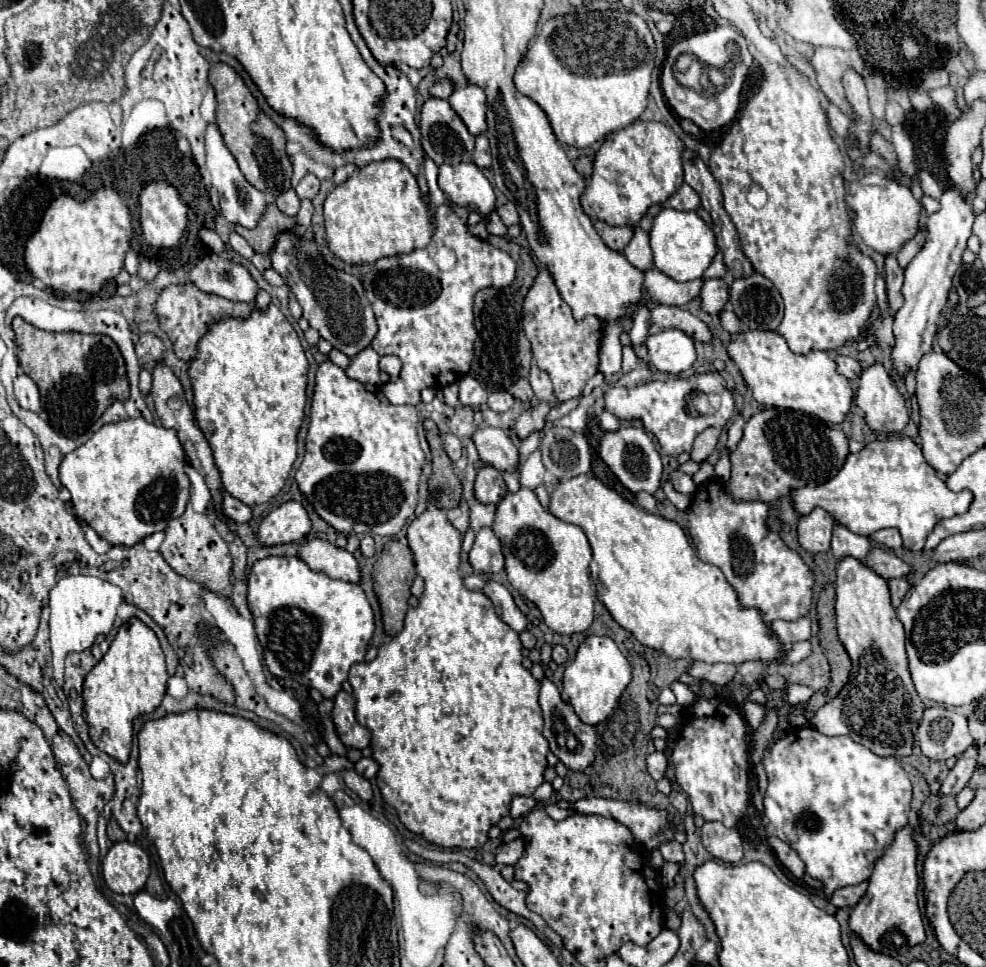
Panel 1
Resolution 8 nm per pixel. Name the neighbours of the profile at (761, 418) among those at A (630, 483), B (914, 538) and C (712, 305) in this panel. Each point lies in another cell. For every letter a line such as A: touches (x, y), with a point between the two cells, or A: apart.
A: apart
B: touches (825, 481)
C: apart

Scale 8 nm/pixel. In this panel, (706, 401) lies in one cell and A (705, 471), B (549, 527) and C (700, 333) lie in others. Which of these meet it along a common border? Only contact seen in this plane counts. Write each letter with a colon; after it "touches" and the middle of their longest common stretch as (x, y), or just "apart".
A: apart
B: apart
C: apart

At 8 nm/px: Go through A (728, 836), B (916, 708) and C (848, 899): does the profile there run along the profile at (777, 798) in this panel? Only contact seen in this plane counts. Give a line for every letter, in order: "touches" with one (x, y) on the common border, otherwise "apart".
A: apart
B: touches (854, 740)
C: touches (845, 886)

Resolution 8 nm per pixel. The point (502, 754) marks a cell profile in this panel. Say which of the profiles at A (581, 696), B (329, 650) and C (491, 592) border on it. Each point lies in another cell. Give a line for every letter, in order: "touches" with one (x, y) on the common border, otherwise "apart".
A: apart
B: touches (351, 666)
C: touches (497, 613)

